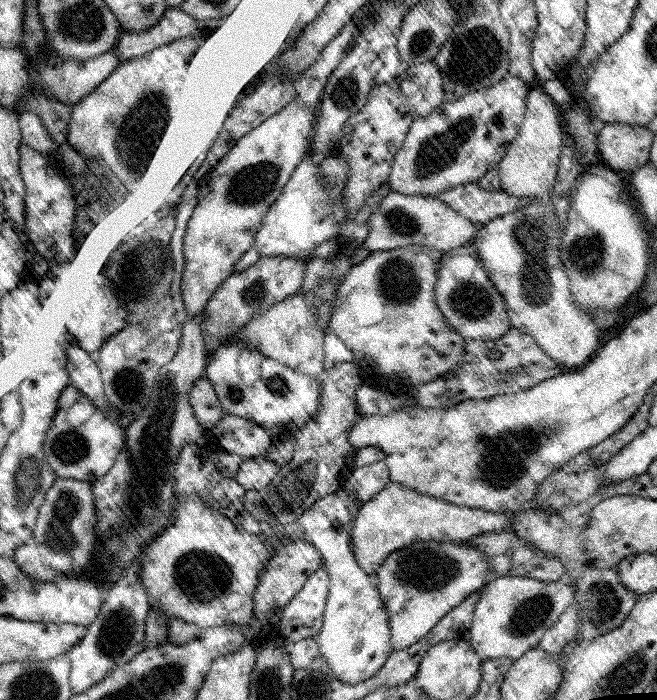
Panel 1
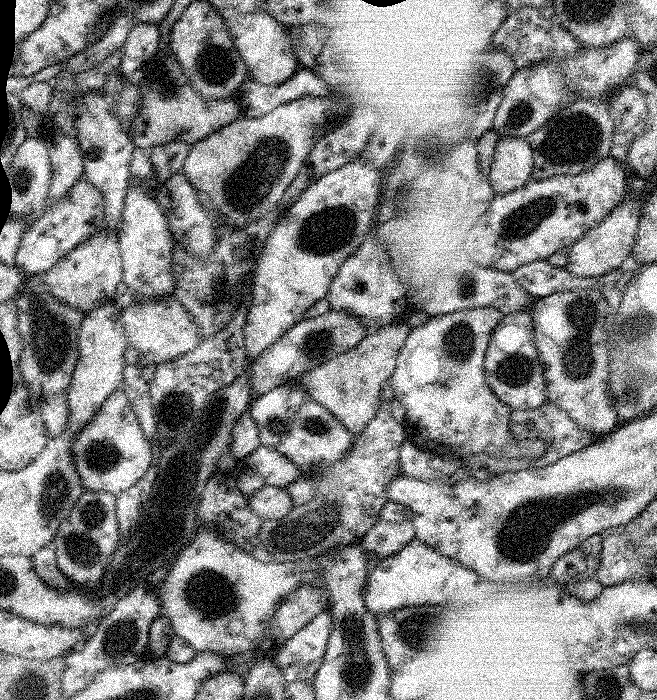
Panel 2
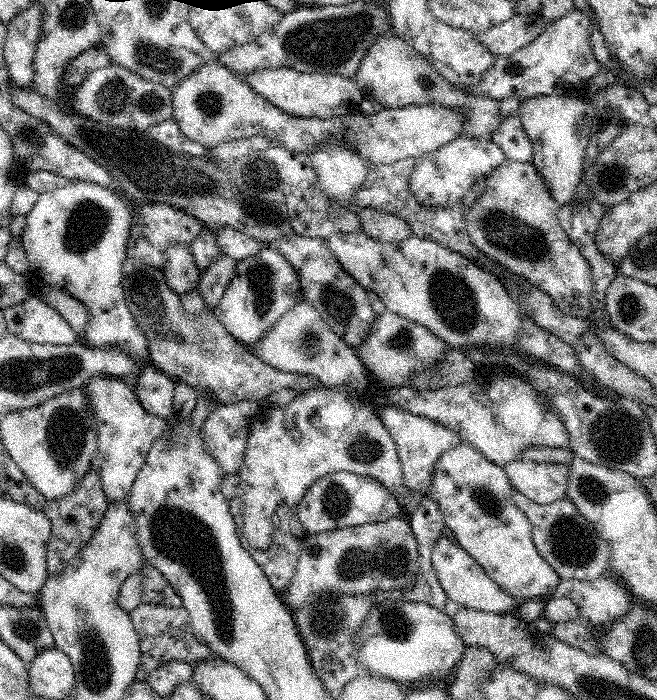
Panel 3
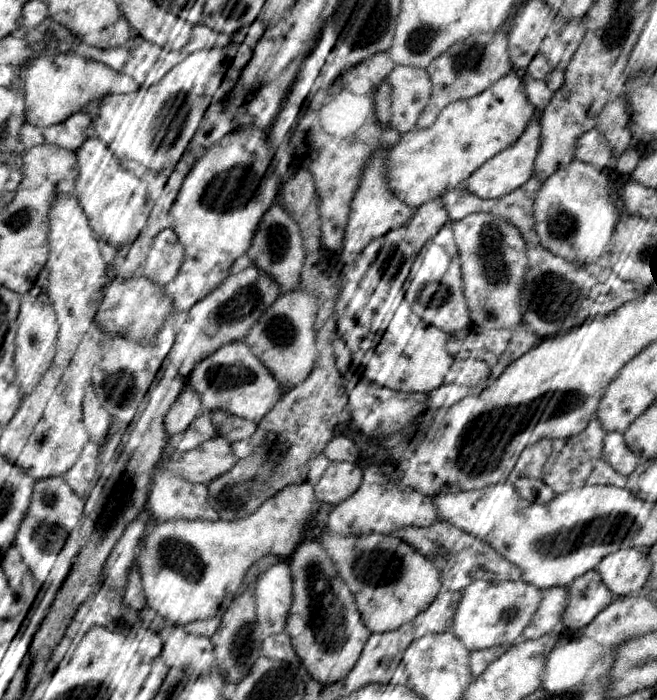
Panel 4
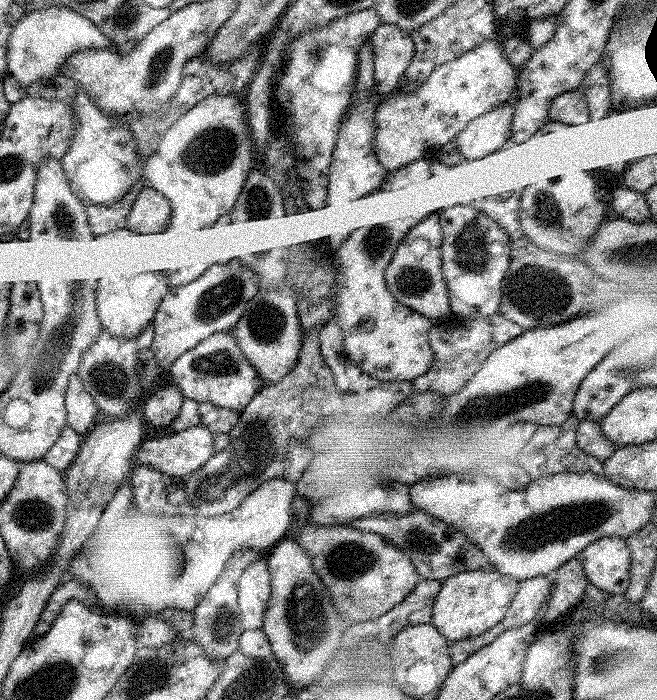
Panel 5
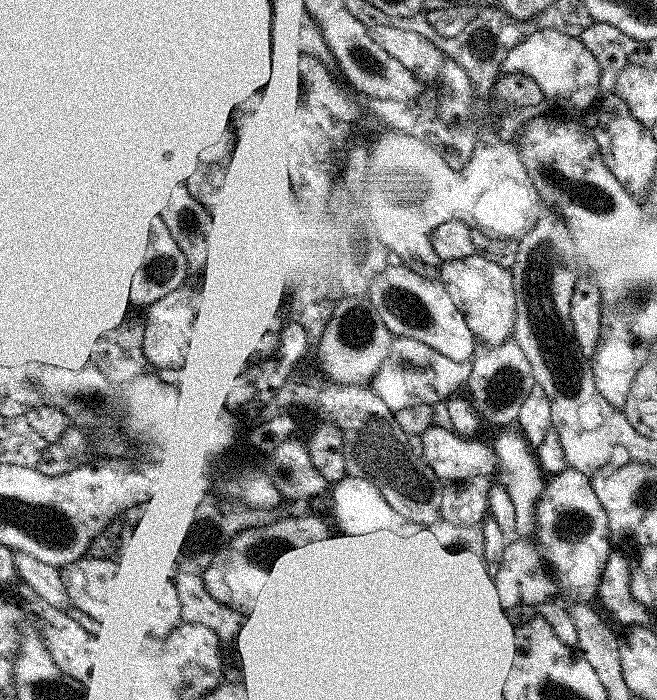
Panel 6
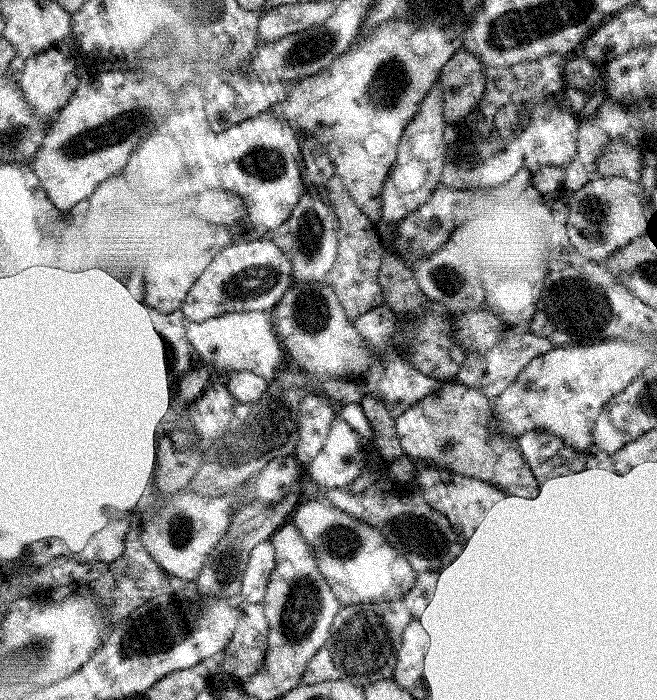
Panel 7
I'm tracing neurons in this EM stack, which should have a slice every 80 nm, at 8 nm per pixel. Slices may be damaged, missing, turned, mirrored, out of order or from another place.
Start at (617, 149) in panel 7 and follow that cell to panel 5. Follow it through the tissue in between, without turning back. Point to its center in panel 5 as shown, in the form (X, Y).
(572, 108)

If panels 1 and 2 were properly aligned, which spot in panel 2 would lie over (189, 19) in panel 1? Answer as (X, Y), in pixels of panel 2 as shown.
(320, 83)

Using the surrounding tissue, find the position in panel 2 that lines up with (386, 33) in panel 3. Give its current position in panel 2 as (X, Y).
(51, 274)

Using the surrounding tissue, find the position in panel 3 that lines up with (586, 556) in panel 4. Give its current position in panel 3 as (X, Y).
(68, 637)

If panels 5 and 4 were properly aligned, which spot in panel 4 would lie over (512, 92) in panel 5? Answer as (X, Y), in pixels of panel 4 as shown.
(531, 132)

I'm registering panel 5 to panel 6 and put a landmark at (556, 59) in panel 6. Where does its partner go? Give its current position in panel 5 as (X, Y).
(49, 33)

